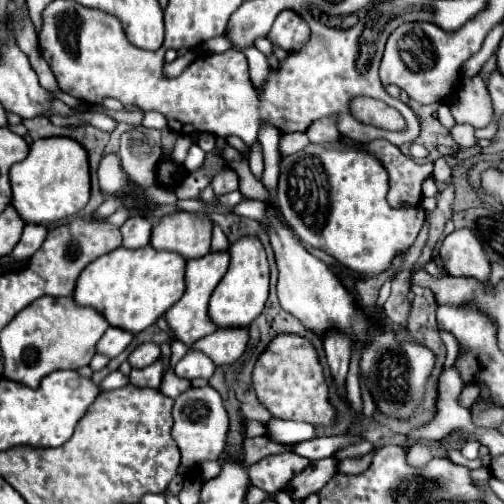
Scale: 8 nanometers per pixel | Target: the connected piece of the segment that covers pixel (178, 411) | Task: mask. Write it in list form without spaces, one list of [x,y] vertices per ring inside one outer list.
[[[189,388],[179,398],[175,398],[173,406],[173,440],[181,450],[181,468],[183,474],[197,470],[203,460],[217,460],[225,450],[225,436],[229,432],[229,416],[225,412],[221,394],[211,388]]]

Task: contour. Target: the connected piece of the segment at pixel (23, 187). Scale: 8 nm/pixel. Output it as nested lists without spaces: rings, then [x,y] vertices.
[[[51,136],[31,144],[29,156],[11,168],[13,206],[27,224],[49,224],[77,214],[89,202],[89,156],[73,138]]]

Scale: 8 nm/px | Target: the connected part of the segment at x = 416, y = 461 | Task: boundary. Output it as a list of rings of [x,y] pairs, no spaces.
[[[413,446],[413,448],[409,448],[409,452],[407,452],[407,464],[409,464],[409,466],[413,464],[413,468],[421,468],[421,466],[425,466],[429,460],[431,460],[431,452],[429,452],[427,446]]]

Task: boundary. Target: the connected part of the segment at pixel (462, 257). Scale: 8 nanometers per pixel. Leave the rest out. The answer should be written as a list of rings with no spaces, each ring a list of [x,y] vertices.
[[[467,228],[451,232],[441,244],[441,260],[449,276],[475,278],[477,282],[489,286],[491,266],[481,248],[481,242]]]

